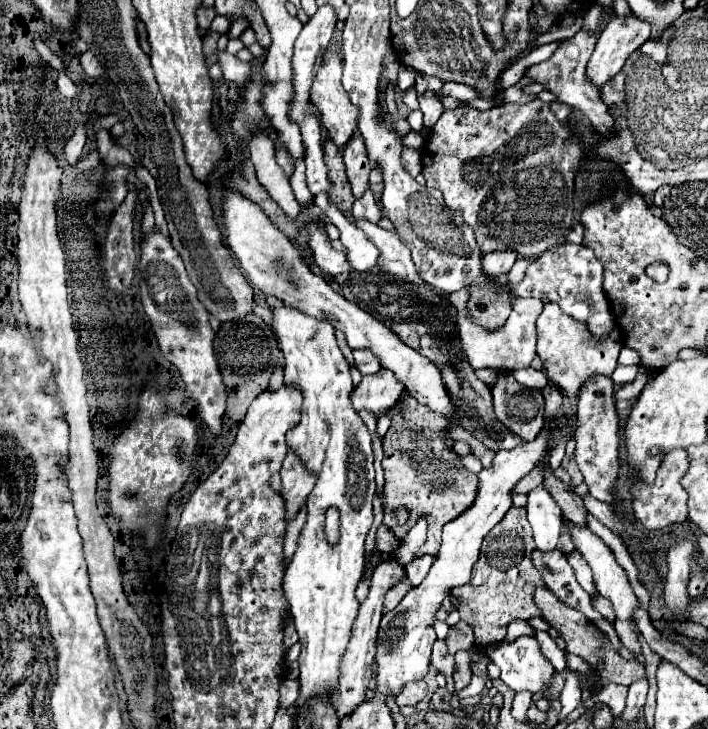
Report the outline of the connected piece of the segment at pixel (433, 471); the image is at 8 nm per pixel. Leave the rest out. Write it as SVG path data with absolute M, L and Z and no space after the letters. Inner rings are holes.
M407 397L401 403L401 411L385 411L391 417L391 427L383 437L383 471L385 471L385 517L383 525L393 531L399 543L405 541L409 529L419 517L427 517L427 541L417 551L417 557L437 557L441 545L441 529L449 519L455 519L459 507L471 507L477 495L477 475L467 471L461 457L447 445L449 421L429 407L419 405L417 399ZM403 505L411 511L407 525L399 527L395 521L395 509Z

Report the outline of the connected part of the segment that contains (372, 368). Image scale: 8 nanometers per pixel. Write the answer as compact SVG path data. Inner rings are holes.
M353 351L353 357L357 361L357 369L361 371L361 375L369 375L381 369L381 363L377 363L377 357L371 351Z

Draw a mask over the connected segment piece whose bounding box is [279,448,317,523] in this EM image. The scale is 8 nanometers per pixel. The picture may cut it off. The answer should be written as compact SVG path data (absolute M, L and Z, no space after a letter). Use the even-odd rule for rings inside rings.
M291 448L288 449L279 475L283 483L279 495L285 501L285 523L289 523L297 515L297 511L305 505L305 499L315 486L317 478L305 469Z

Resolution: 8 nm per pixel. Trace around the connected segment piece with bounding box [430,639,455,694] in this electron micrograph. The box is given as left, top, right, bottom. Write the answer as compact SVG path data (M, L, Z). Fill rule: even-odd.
M436 639L433 644L430 660L431 666L445 676L447 681L446 688L453 694L455 691L455 682L453 678L455 660L454 656L448 653L444 640Z

